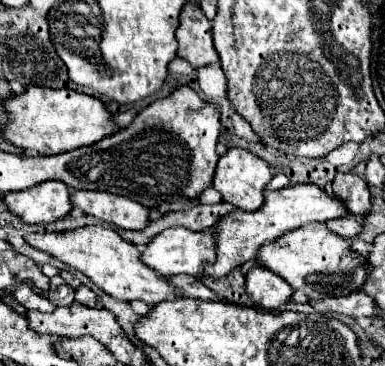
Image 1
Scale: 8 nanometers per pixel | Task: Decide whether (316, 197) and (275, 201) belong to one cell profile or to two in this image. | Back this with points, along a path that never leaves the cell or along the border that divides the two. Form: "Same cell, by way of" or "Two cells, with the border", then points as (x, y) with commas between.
Same cell, by way of (298, 209)

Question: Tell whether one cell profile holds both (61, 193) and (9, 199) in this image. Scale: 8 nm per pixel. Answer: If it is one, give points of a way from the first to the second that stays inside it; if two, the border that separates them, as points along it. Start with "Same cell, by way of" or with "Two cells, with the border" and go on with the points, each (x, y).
Same cell, by way of (19, 205)

